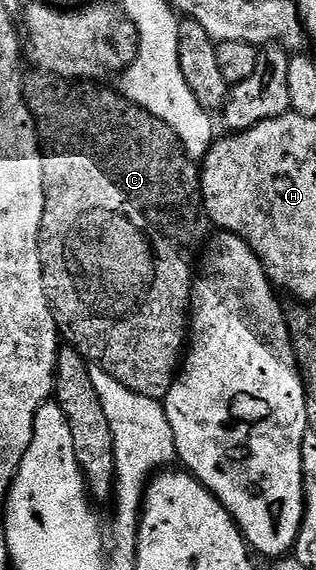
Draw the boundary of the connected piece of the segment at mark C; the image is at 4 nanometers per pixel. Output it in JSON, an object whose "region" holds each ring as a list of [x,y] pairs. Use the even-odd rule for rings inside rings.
{"region":[[[36,70],[23,79],[24,100],[28,104],[31,116],[34,117],[34,128],[38,132],[38,141],[42,147],[42,163],[44,164],[44,192],[46,203],[44,204],[44,220],[38,233],[38,247],[40,248],[40,260],[42,261],[42,275],[44,276],[44,288],[50,301],[50,308],[54,311],[54,319],[58,325],[58,333],[67,343],[72,344],[73,349],[82,353],[87,363],[99,366],[115,377],[118,383],[126,386],[132,392],[143,394],[149,398],[159,400],[166,399],[175,384],[176,375],[180,370],[180,363],[184,358],[184,351],[188,346],[188,327],[192,322],[192,295],[194,293],[194,280],[196,277],[196,263],[207,245],[212,234],[212,223],[206,215],[206,205],[202,199],[202,176],[200,166],[195,159],[188,156],[180,136],[164,124],[152,112],[137,106],[130,101],[125,94],[117,89],[106,91],[100,100],[100,113],[98,113],[98,128],[90,130],[84,124],[89,122],[87,114],[98,106],[98,98],[94,95],[95,86],[90,82],[78,80],[78,88],[64,88],[56,90],[52,94],[52,108],[44,104],[42,88],[46,84],[46,73]]]}

